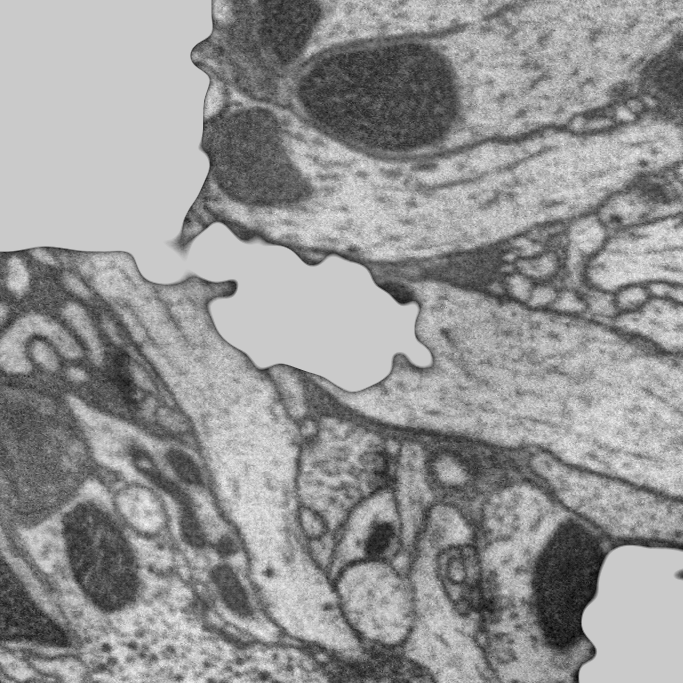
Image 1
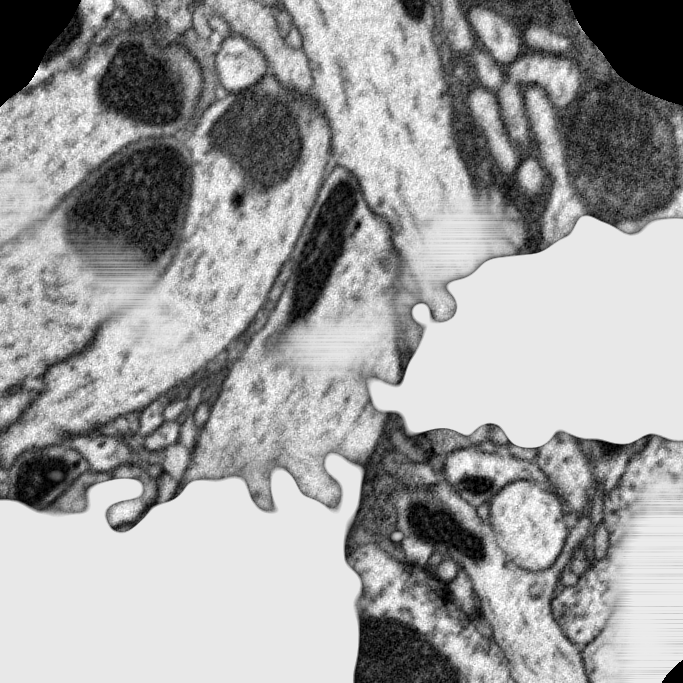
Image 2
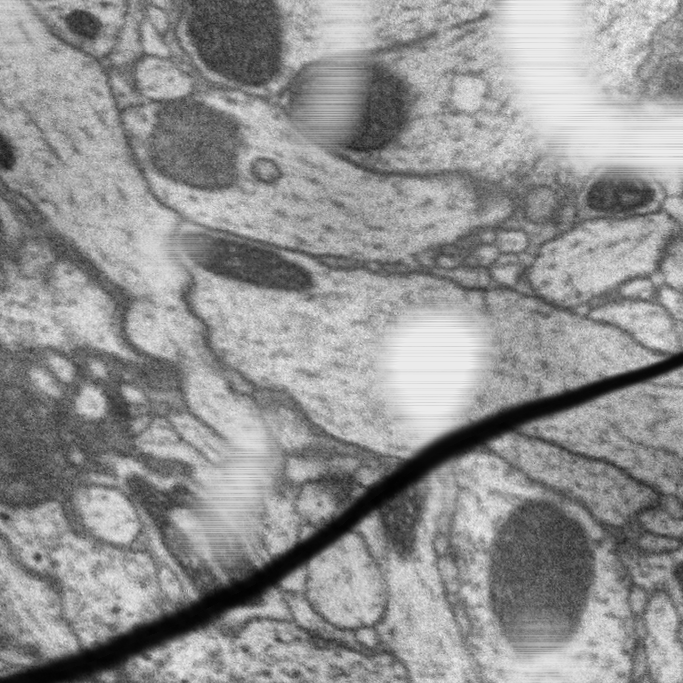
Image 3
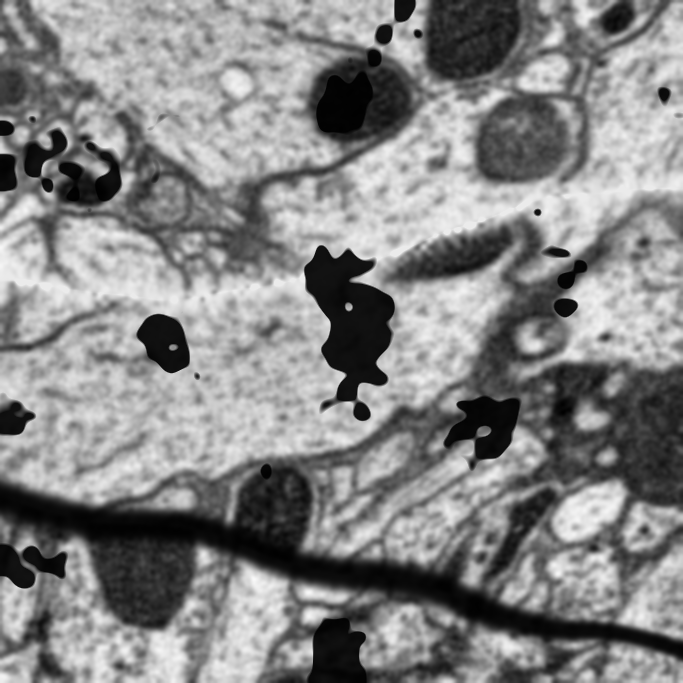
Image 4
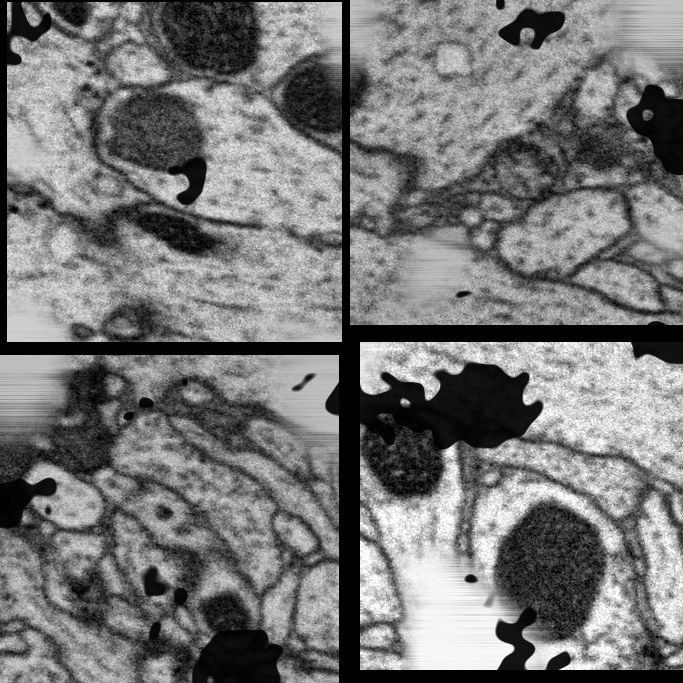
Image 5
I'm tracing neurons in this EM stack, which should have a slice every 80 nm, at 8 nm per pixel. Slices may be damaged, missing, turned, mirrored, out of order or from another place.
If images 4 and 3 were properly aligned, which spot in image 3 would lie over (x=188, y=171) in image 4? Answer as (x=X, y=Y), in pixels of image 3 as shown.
(x=506, y=173)

